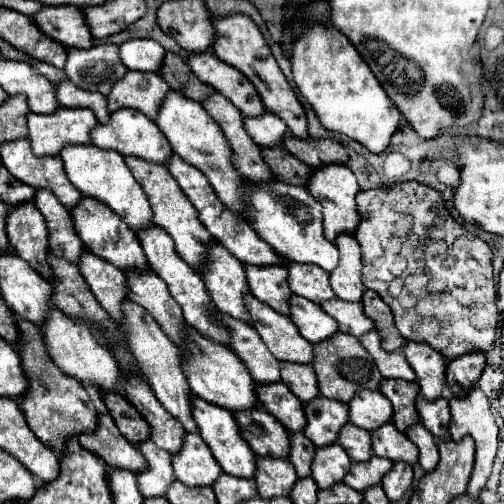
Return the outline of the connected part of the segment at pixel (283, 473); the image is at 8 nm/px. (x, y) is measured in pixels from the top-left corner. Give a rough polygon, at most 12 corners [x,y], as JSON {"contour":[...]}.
{"contour":[[258,458],[264,500],[288,498],[298,482],[290,460]]}

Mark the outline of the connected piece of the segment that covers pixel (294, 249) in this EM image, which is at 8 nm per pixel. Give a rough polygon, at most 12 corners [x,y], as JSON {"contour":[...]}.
{"contour":[[282,182],[254,186],[248,216],[274,252],[326,272],[338,248],[322,206]]}

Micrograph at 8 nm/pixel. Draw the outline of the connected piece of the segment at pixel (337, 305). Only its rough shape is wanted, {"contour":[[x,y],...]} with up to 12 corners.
{"contour":[[332,300],[322,310],[340,332],[362,338],[376,326],[362,304]]}

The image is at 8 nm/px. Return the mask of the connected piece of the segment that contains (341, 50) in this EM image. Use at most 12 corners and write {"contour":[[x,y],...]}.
{"contour":[[338,28],[290,64],[324,128],[386,150],[402,116]]}

